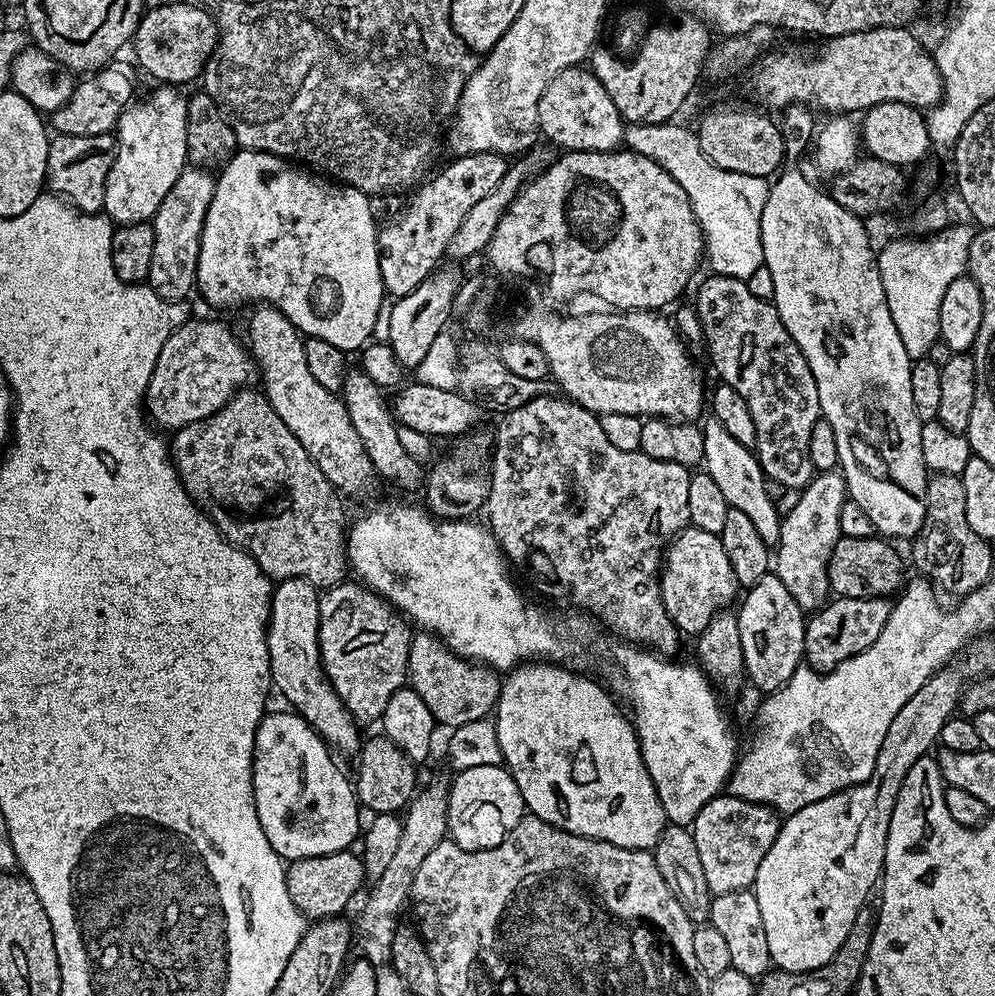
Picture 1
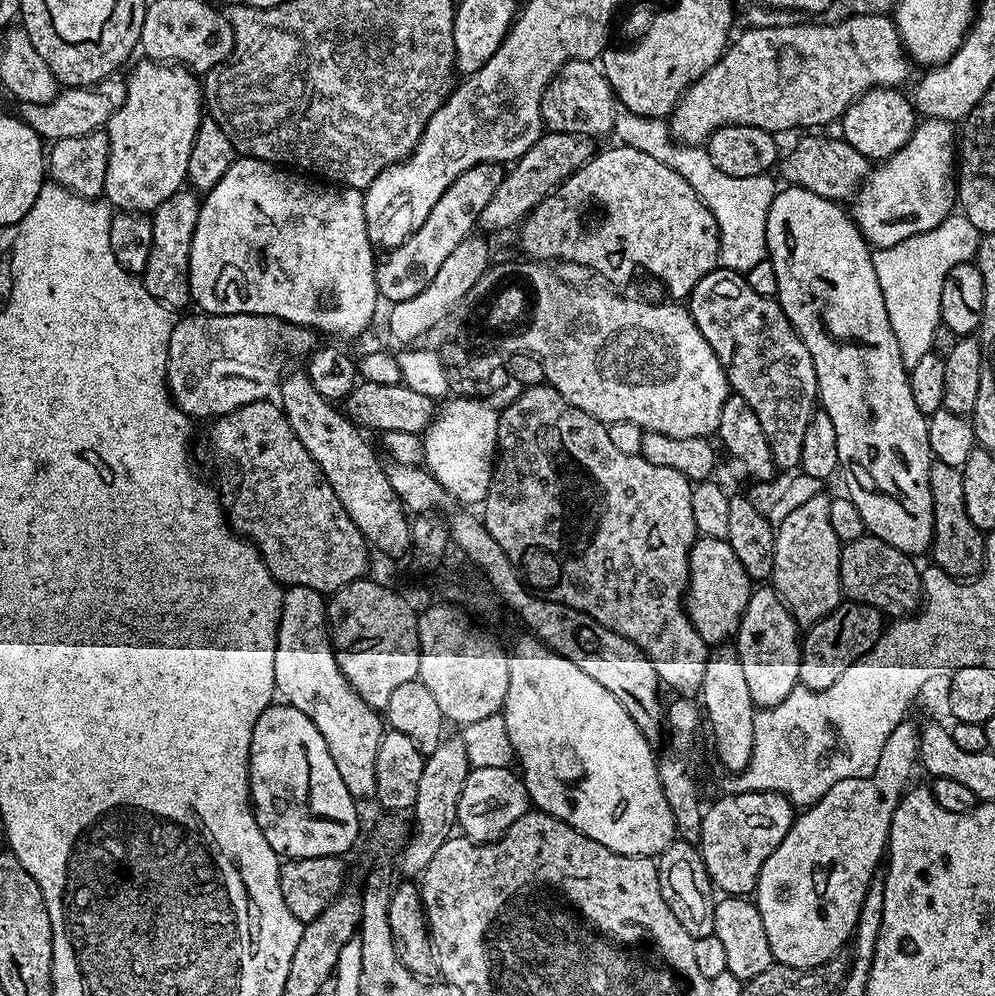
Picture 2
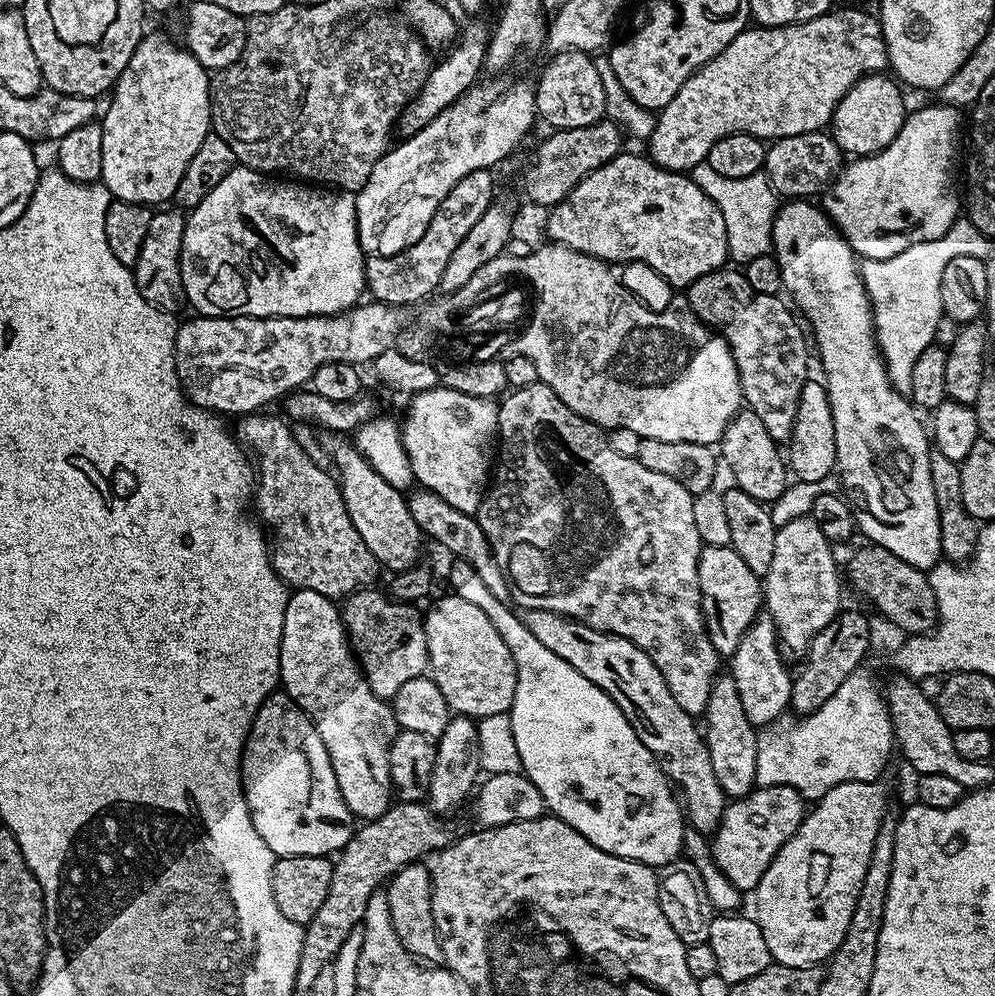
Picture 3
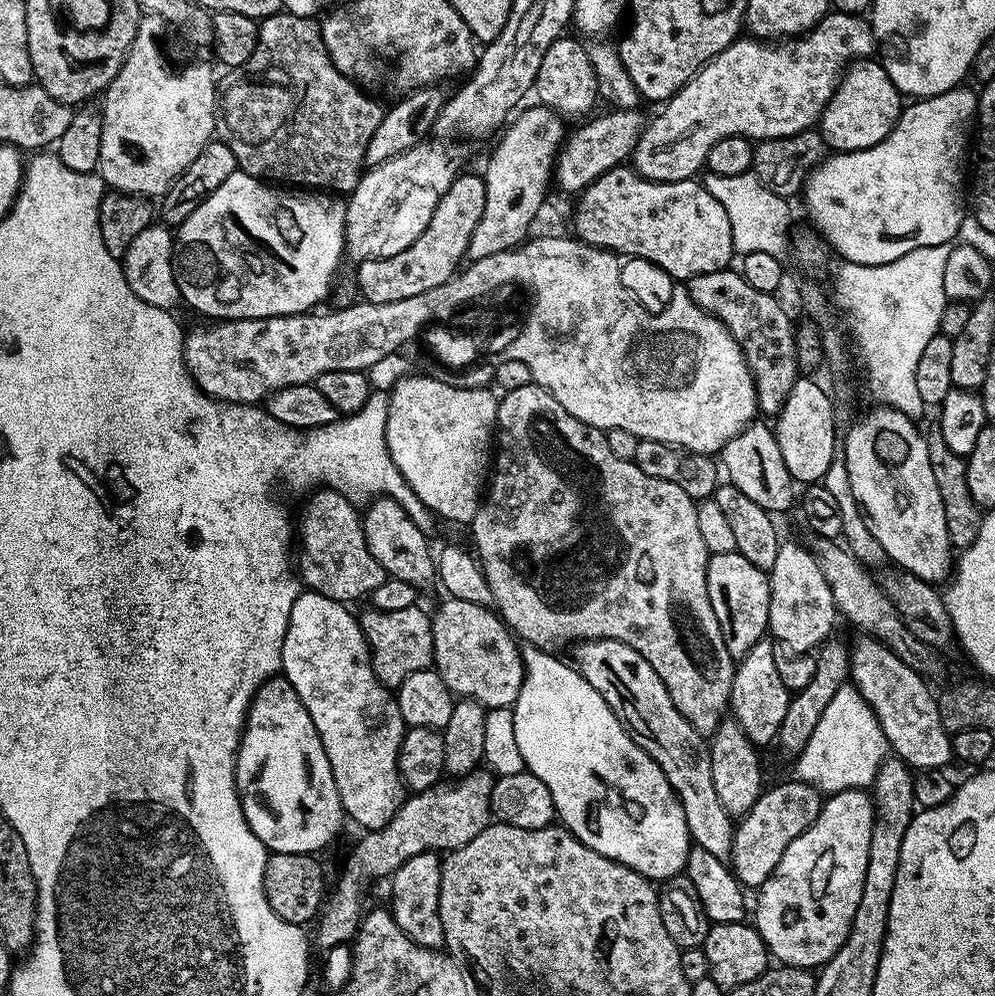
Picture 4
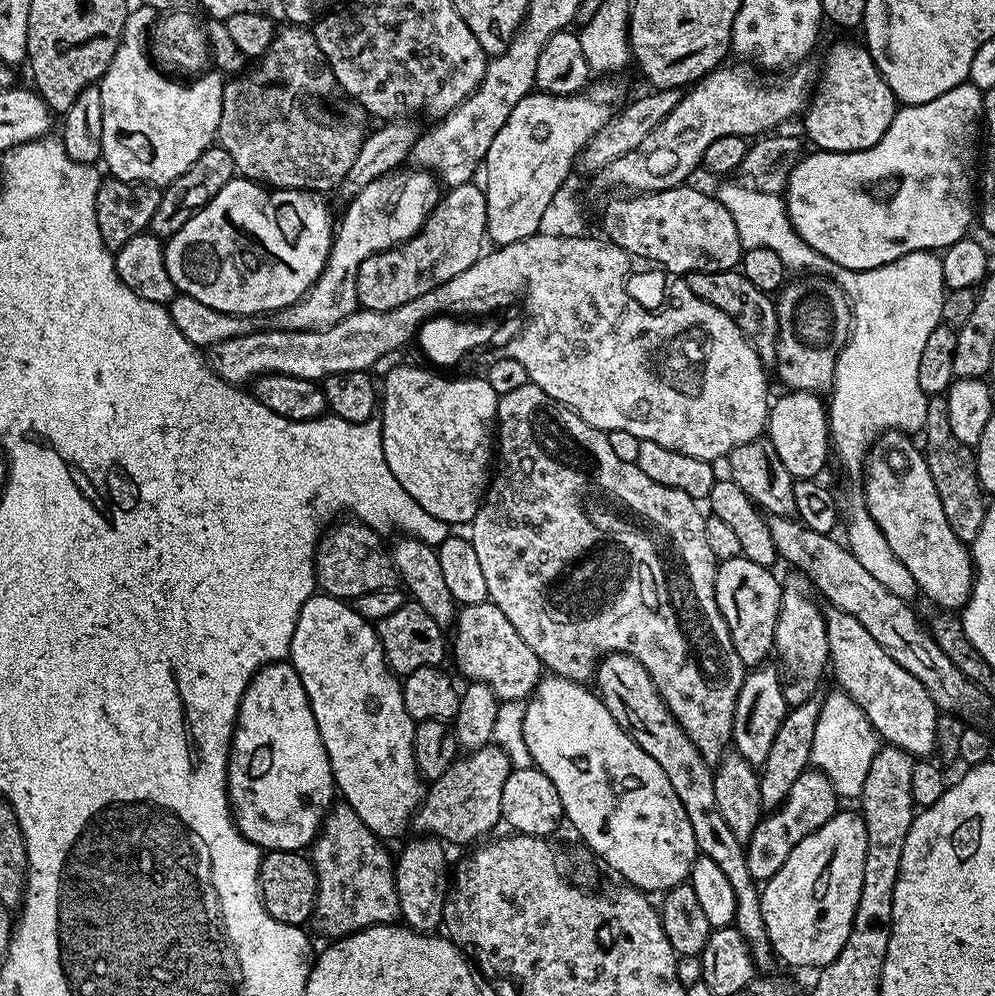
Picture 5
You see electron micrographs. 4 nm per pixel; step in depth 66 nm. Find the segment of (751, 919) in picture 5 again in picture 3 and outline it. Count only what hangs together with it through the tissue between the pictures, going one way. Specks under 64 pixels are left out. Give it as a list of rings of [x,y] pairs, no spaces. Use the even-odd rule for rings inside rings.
[[[528,610],[523,613],[522,621],[526,630],[534,634],[546,650],[570,662],[578,674],[590,678],[594,686],[598,686],[616,703],[618,710],[626,714],[626,722],[634,726],[638,742],[650,750],[652,759],[678,789],[687,823],[705,834],[715,833],[726,807],[726,797],[722,786],[718,786],[718,777],[714,775],[708,744],[694,717],[674,702],[674,694],[670,694],[666,678],[662,678],[652,659],[624,636],[594,630],[581,620],[571,620],[569,616],[560,616],[557,612]]]

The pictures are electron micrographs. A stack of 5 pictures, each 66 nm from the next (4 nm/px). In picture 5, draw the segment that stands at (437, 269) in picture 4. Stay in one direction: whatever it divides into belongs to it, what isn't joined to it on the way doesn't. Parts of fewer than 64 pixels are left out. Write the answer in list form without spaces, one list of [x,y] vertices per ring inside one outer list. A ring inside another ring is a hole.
[[[469,182],[447,189],[437,199],[424,220],[423,228],[416,235],[394,248],[366,258],[360,264],[355,294],[360,300],[360,308],[370,312],[394,310],[394,306],[406,306],[406,302],[426,294],[426,290],[442,286],[442,282],[450,282],[450,278],[474,266],[474,262],[485,251],[487,235],[483,187],[479,183]]]

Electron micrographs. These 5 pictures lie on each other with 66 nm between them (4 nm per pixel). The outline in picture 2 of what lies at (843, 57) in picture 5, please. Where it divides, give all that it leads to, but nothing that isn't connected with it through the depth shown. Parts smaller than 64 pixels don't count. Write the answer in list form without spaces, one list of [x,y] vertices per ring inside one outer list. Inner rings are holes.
[[[872,88],[864,92],[853,102],[838,121],[842,138],[858,154],[862,154],[869,162],[883,162],[902,150],[906,142],[912,137],[912,131],[918,123],[918,113],[913,101],[903,96],[900,88]]]

